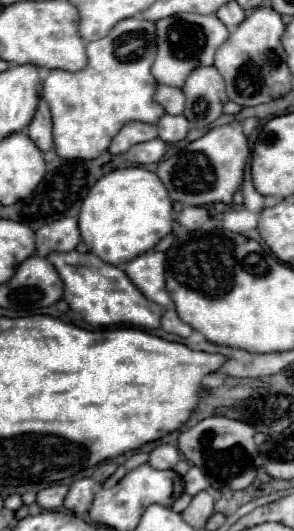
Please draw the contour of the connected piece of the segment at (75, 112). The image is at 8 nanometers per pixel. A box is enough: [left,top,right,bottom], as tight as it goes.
[43,16,165,160]

